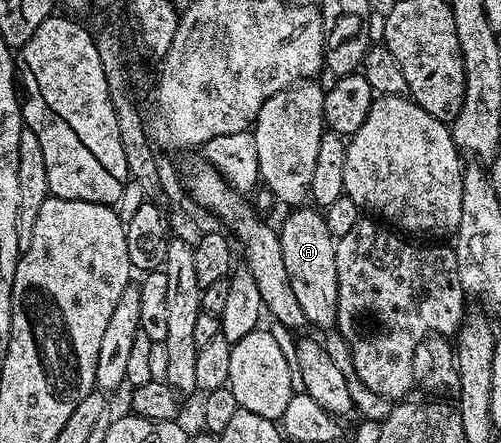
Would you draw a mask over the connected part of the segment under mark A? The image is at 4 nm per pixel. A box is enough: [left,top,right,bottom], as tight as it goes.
[279,205,337,329]

